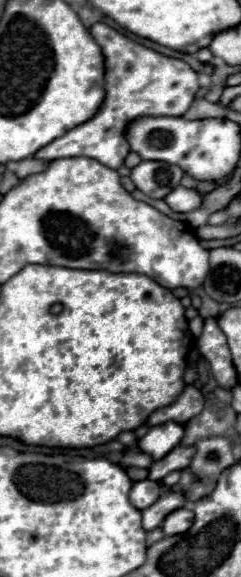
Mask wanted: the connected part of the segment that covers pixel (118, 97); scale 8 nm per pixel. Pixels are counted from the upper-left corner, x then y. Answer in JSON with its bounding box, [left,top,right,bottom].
[34,22,200,170]

